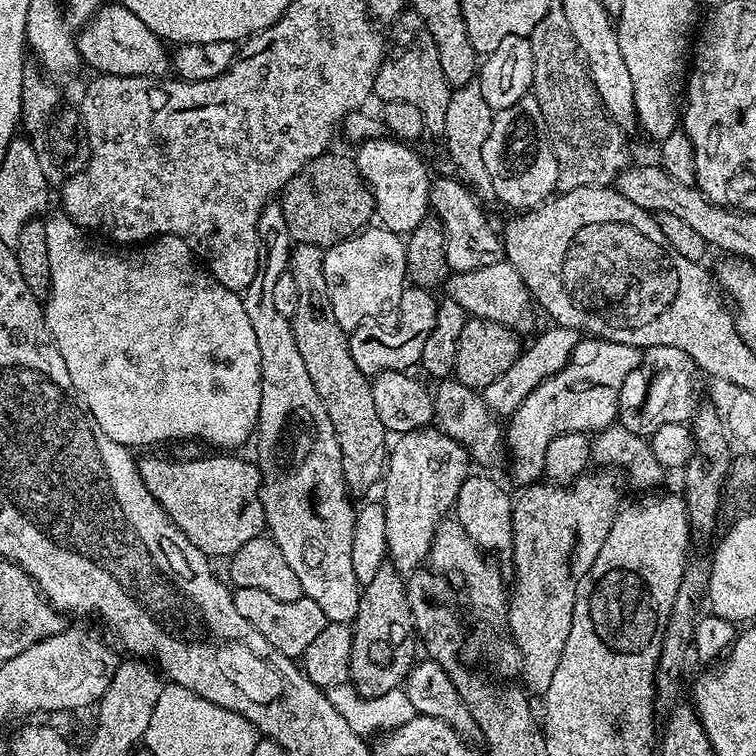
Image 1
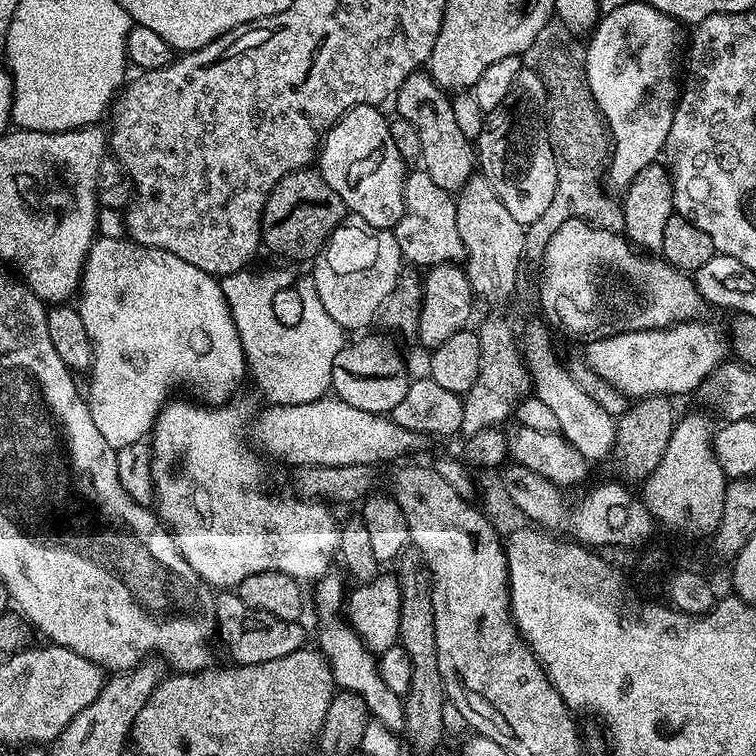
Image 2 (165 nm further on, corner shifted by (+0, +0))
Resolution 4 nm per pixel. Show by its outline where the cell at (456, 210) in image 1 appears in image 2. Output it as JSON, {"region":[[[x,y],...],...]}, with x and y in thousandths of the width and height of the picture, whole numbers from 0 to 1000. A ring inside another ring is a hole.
{"region":[[[560,225],[541,226],[534,234],[534,282],[524,295],[524,319],[529,337],[541,351],[557,349],[561,357],[575,349],[597,349],[615,343],[614,321],[606,310],[603,266],[599,255],[585,251]]]}

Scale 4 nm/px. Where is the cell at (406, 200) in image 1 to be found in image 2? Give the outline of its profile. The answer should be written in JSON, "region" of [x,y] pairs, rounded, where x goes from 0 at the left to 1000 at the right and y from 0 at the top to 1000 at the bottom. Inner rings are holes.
{"region":[[[475,138],[464,143],[426,183],[421,202],[421,226],[437,251],[442,251],[447,262],[452,262],[456,276],[467,287],[489,294],[489,299],[496,302],[519,304],[534,282],[537,218],[532,204],[526,204],[526,197],[521,193],[521,183],[516,183],[515,155],[507,153],[503,147],[496,138]]]}

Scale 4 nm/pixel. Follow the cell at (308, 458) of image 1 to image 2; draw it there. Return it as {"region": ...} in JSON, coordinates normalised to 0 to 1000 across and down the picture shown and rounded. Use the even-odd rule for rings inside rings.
{"region":[[[435,759],[417,769],[418,810],[423,813],[423,852],[422,861],[427,862],[439,882],[446,911],[456,915],[474,915],[484,929],[488,948],[496,956],[511,960],[525,971],[536,967],[534,929],[530,921],[516,913],[507,901],[499,869],[479,849],[479,844],[468,835],[459,819],[452,817],[451,810],[458,799],[456,763]]]}

